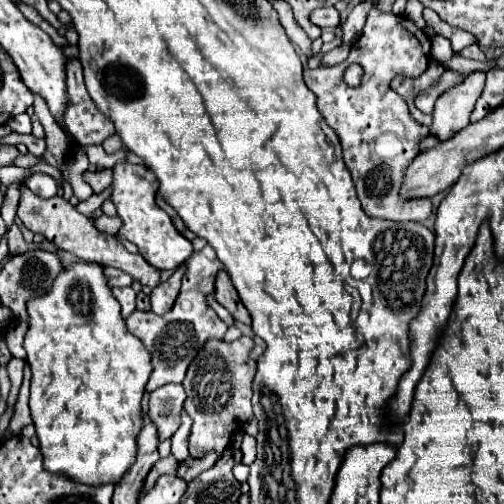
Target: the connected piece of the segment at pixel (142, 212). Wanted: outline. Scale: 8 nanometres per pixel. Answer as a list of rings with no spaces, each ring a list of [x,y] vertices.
[[[118,163],[114,167],[114,181],[112,181],[112,201],[118,209],[118,215],[124,221],[122,231],[118,233],[118,239],[128,239],[138,247],[138,253],[156,269],[178,269],[192,253],[192,243],[184,239],[176,227],[172,225],[170,217],[156,205],[154,197],[158,191],[158,179],[156,175],[146,169],[146,165],[134,165],[134,163]]]

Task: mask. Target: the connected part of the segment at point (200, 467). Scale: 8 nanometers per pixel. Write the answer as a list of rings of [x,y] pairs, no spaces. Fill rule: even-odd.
[[[208,453],[204,459],[192,459],[192,457],[188,457],[186,463],[182,463],[178,467],[178,477],[186,479],[186,481],[192,481],[198,473],[210,469],[214,463],[216,463],[216,453]]]

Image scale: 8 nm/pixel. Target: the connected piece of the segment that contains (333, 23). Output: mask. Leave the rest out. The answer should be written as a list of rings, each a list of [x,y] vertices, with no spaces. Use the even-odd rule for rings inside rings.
[[[320,7],[320,9],[314,9],[310,13],[310,21],[314,25],[318,25],[320,29],[336,29],[342,19],[340,19],[340,13],[334,9],[334,7]]]

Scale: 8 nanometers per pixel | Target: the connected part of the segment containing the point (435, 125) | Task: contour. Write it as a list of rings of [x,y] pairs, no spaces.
[[[474,71],[466,77],[464,83],[438,97],[430,125],[432,137],[436,137],[438,141],[446,141],[454,137],[458,131],[462,131],[466,123],[470,123],[470,113],[474,109],[476,99],[482,93],[484,81],[486,73]]]

